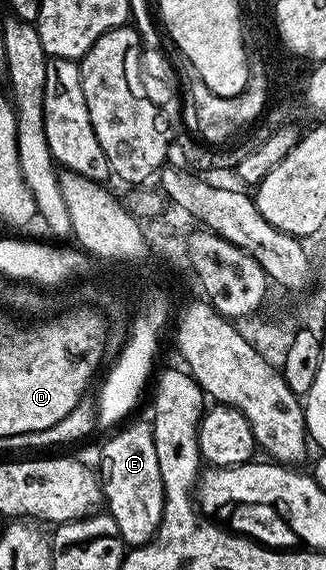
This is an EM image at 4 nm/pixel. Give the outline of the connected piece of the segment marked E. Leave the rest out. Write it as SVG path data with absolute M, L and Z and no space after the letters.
M144 420L125 428L112 432L112 437L103 445L101 484L105 509L117 523L119 538L124 546L134 547L152 541L157 535L157 527L161 527L163 484L150 424Z

